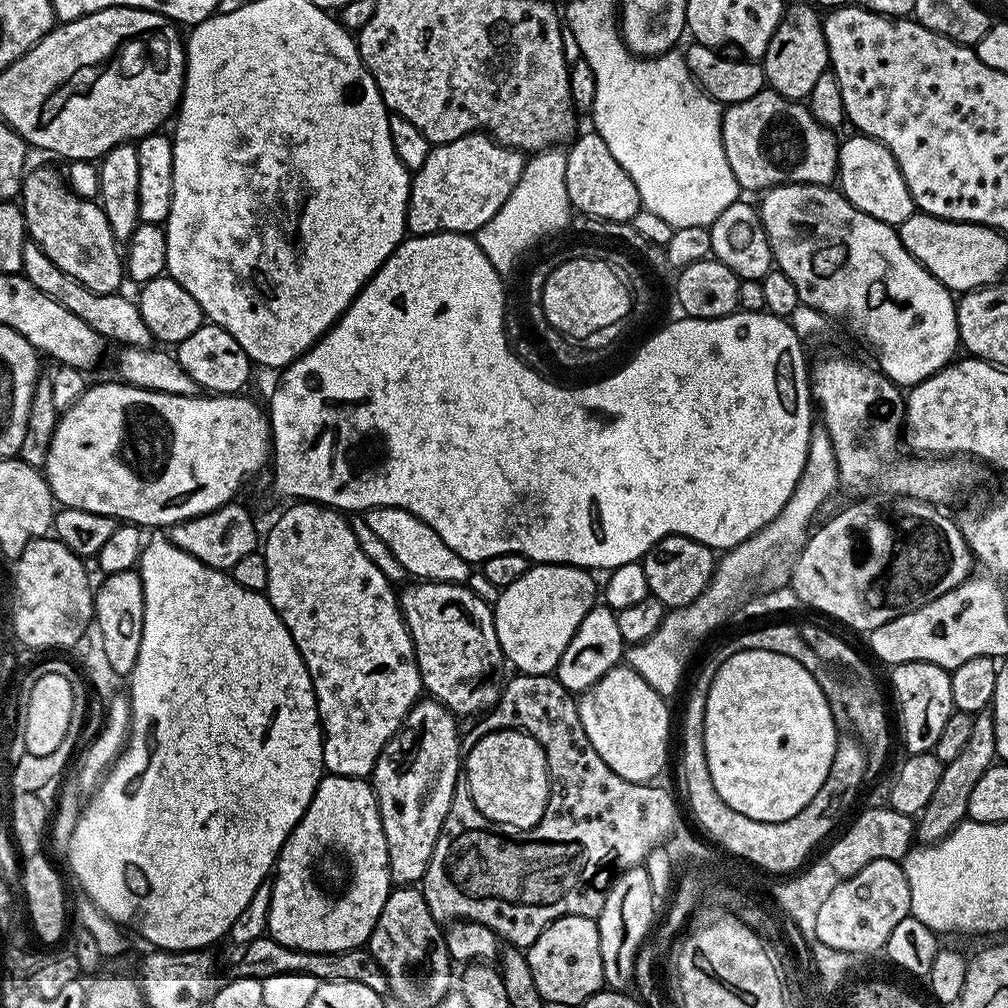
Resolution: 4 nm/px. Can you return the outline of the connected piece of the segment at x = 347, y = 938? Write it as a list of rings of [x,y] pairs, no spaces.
[[[331,774],[325,775],[321,779],[310,806],[304,811],[304,816],[296,823],[294,830],[282,846],[270,883],[272,885],[272,901],[268,915],[267,935],[271,936],[273,940],[277,940],[282,946],[290,946],[307,952],[341,952],[347,948],[367,945],[370,934],[378,922],[378,914],[382,914],[382,906],[386,906],[386,898],[394,887],[394,881],[388,869],[388,847],[386,846],[386,834],[382,830],[382,818],[376,801],[376,791],[372,789],[371,783],[367,779]]]

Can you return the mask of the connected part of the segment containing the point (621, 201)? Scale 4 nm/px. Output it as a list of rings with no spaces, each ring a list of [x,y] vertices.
[[[588,130],[585,136],[577,135],[571,144],[566,158],[566,194],[573,209],[577,213],[585,212],[589,218],[629,223],[642,211],[638,186],[634,186],[630,174],[618,166],[618,158],[610,154],[610,146],[606,146],[594,130]]]

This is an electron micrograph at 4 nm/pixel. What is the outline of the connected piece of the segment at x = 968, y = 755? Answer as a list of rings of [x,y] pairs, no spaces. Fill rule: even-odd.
[[[991,711],[975,713],[970,726],[970,738],[966,738],[966,746],[962,746],[962,751],[959,752],[958,758],[954,758],[954,762],[944,765],[942,778],[938,778],[938,787],[934,789],[930,802],[926,802],[924,809],[918,813],[914,836],[921,845],[935,844],[937,840],[949,836],[964,821],[970,806],[970,793],[974,790],[978,778],[982,778],[982,774],[986,774],[988,767],[997,763],[997,760],[994,718]]]

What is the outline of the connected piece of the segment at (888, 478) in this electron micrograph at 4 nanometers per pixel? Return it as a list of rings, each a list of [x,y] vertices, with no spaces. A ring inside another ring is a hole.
[[[828,352],[810,364],[810,387],[812,399],[818,409],[818,420],[828,432],[834,446],[838,462],[841,489],[853,492],[853,497],[864,498],[867,492],[875,488],[889,488],[896,496],[909,496],[915,500],[925,500],[928,504],[948,506],[963,488],[972,488],[980,472],[971,459],[964,458],[913,458],[911,455],[900,457],[902,449],[902,429],[904,427],[905,397],[895,382],[888,379],[883,372],[867,368],[840,352]]]

